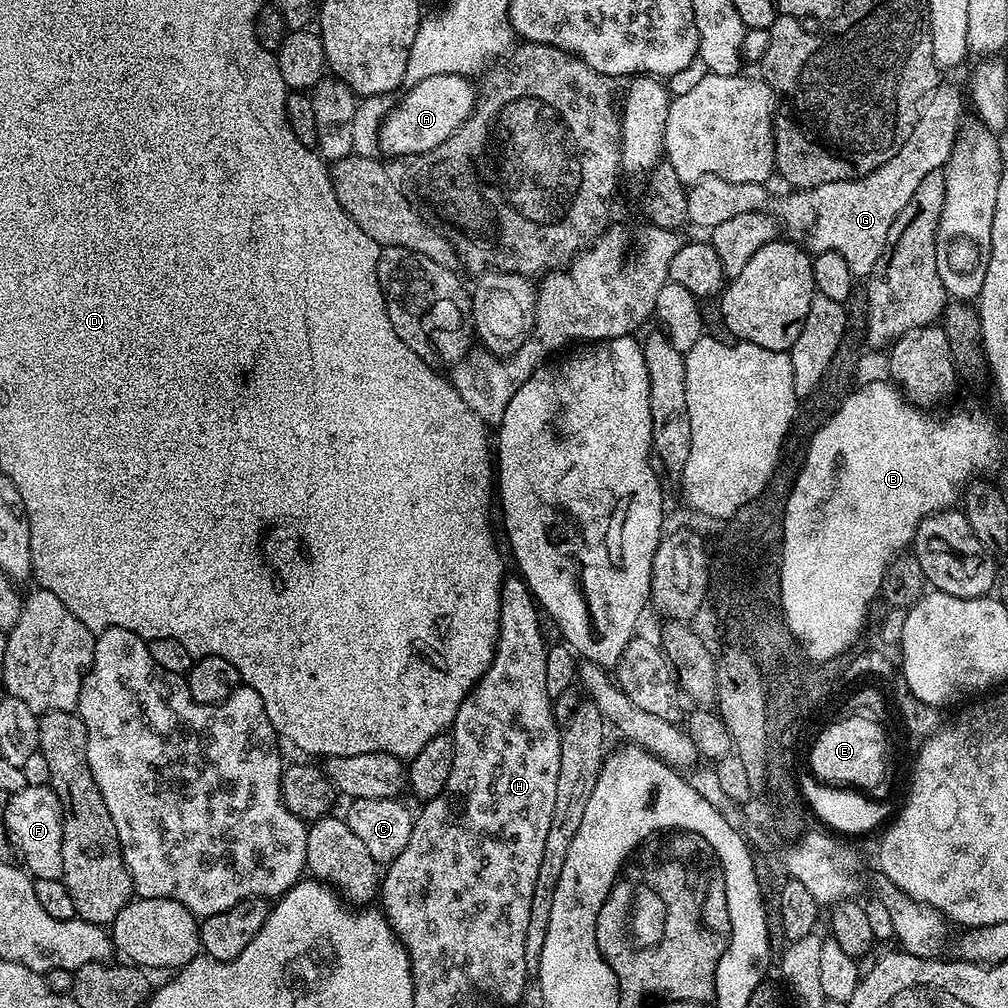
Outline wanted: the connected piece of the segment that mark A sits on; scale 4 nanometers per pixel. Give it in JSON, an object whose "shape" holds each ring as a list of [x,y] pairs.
{"shape":[[[447,72],[422,78],[422,82],[411,85],[400,105],[379,122],[379,151],[388,156],[415,158],[446,142],[446,138],[453,136],[476,109],[478,88],[468,80],[471,79],[467,75]]]}

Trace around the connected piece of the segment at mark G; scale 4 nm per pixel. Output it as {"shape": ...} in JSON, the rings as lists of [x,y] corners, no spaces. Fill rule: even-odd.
{"shape":[[[941,82],[932,91],[932,95],[924,101],[920,109],[920,117],[906,142],[902,142],[902,150],[890,158],[882,166],[878,166],[870,174],[860,176],[857,180],[843,180],[842,182],[826,182],[817,188],[805,188],[803,190],[789,191],[789,196],[784,196],[780,200],[780,216],[778,224],[783,235],[794,244],[799,244],[801,248],[809,253],[817,252],[837,252],[846,258],[846,266],[850,266],[853,277],[867,278],[872,275],[874,266],[878,258],[882,258],[882,250],[888,241],[890,226],[894,226],[894,218],[902,214],[902,206],[910,202],[910,197],[914,190],[926,178],[926,174],[938,172],[947,164],[952,147],[956,145],[958,131],[961,129],[960,115],[966,108],[966,100],[960,97],[960,92],[954,85],[948,82]]]}

